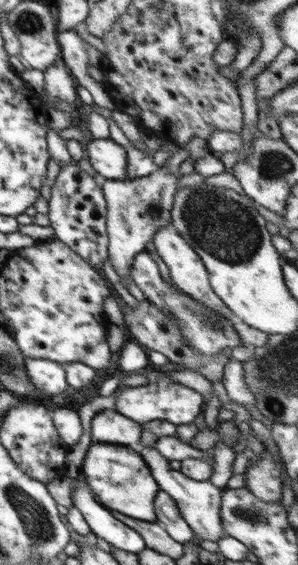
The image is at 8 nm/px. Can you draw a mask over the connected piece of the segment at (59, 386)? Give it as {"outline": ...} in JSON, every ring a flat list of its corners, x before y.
{"outline":[[25,357,27,375,37,391,65,392,69,389,63,364,53,360,41,360]]}

